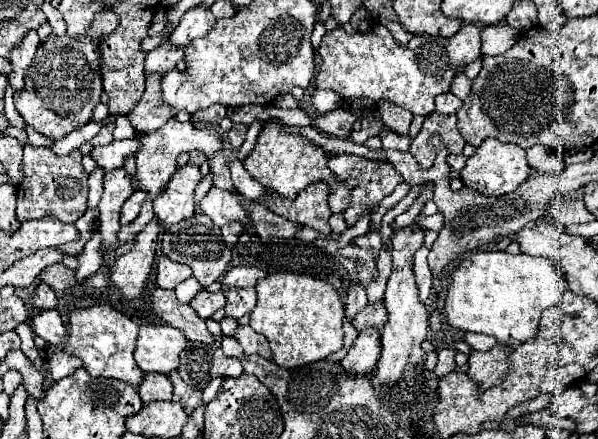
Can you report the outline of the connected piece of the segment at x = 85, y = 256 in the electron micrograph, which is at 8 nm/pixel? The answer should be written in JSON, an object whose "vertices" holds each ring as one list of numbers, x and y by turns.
{"vertices":[[99,231,94,232,91,240,84,246,83,250,76,256,79,266,76,270,76,280,82,282,90,274,94,274,100,268,103,257,100,252,101,235]]}

